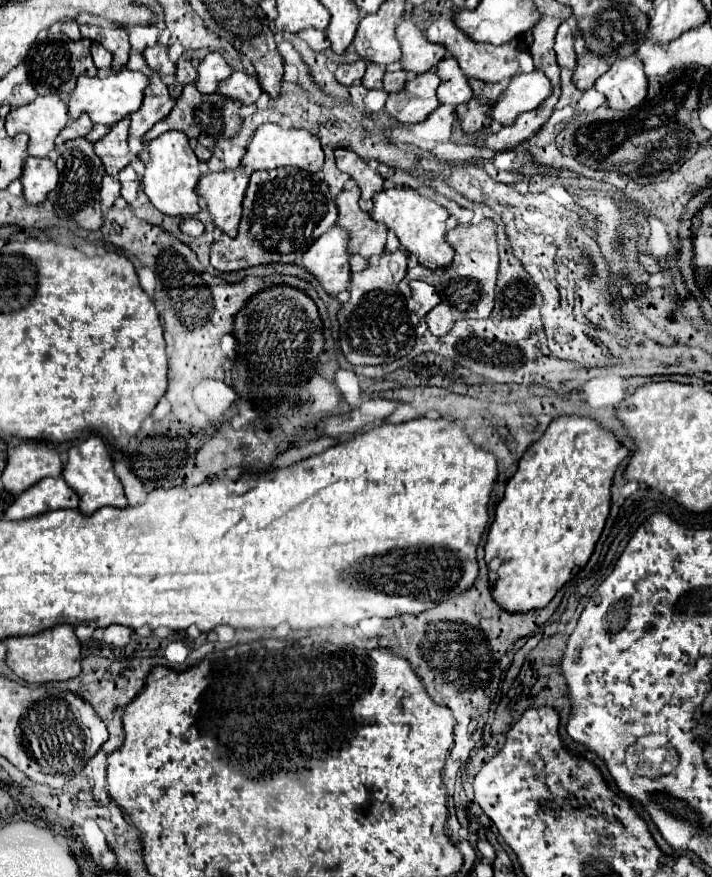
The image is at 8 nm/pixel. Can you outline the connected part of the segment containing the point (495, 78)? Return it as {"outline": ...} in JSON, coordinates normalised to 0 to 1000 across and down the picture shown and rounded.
{"outline":[[[631,14],[631,16],[622,16],[617,18],[605,30],[603,34],[597,36],[600,46],[605,48],[617,48],[622,50],[645,71],[650,84],[656,84],[656,89],[676,89],[681,94],[712,94],[723,80],[726,80],[726,62],[728,56],[719,49],[708,49],[704,52],[692,52],[692,50],[673,50],[673,48],[664,48],[642,27],[639,27],[639,14]]]}

